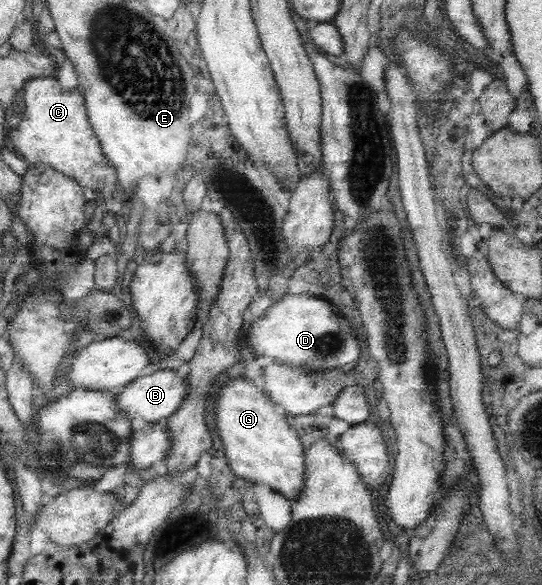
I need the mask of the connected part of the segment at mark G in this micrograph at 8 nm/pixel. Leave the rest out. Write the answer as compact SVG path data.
M243 377L225 382L215 399L215 422L227 465L237 479L265 484L295 502L305 486L305 454L295 429L263 389Z

